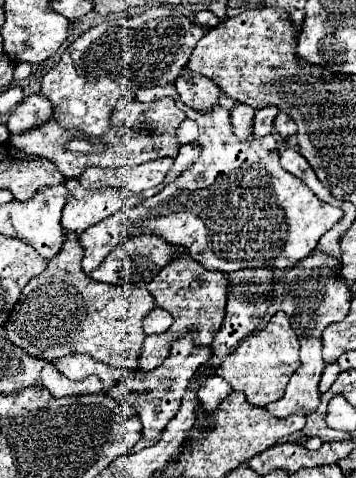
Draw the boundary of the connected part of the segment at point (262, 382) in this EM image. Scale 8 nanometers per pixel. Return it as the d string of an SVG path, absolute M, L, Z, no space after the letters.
M278 311L272 315L272 319L266 323L266 327L260 333L254 333L234 349L234 353L224 357L224 363L216 369L216 375L226 379L232 389L242 391L252 405L268 405L270 401L278 401L284 395L286 383L290 375L298 369L298 337L292 331L286 313Z

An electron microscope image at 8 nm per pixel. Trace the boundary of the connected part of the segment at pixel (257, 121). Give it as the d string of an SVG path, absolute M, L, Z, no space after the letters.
M262 107L254 117L254 137L272 133L272 121L278 115L278 107Z

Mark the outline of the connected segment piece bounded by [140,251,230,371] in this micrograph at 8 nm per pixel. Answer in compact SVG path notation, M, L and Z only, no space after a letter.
M184 251L180 255L174 255L170 265L164 265L156 273L156 277L148 283L148 291L152 293L158 307L172 313L174 323L168 333L164 333L160 337L146 337L144 347L142 347L142 355L140 355L140 369L142 371L156 369L164 361L164 357L168 355L172 343L178 337L182 337L190 325L194 325L198 329L198 333L194 337L196 345L210 345L214 341L214 337L222 325L224 313L226 313L226 297L230 291L230 283L228 283L226 273L204 269L202 265L198 265L198 261L194 261L190 257L188 251Z

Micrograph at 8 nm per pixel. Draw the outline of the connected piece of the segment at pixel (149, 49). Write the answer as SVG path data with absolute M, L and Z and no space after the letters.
M148 5L140 15L104 21L84 31L68 45L58 65L44 75L40 93L52 103L58 125L88 137L100 137L110 127L116 101L134 97L138 89L150 85L174 83L202 35L202 25L192 23L174 7Z

